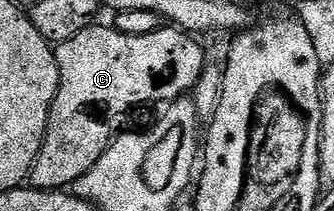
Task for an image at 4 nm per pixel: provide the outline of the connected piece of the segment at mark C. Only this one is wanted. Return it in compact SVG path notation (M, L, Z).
M113 26L97 27L85 28L75 34L75 38L56 45L59 90L49 111L43 146L35 158L28 178L28 183L34 188L40 188L42 192L65 190L76 185L77 180L83 178L83 174L87 174L87 170L91 170L91 166L95 166L99 158L103 158L109 143L115 138L113 123L120 116L127 115L140 104L157 104L160 100L172 102L192 93L207 63L204 50L193 41L196 39L190 33L173 26L162 26L156 32L142 36L123 34Z

